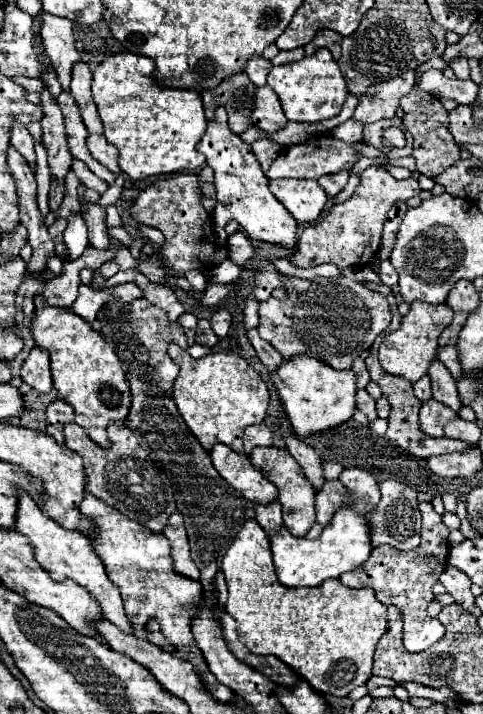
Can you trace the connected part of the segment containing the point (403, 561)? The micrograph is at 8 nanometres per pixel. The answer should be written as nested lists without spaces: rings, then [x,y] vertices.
[[[420,503],[422,513],[422,543],[412,551],[396,551],[394,547],[376,547],[372,549],[368,561],[358,569],[344,573],[340,581],[348,587],[368,585],[376,591],[376,597],[382,605],[394,605],[402,613],[404,621],[404,647],[410,653],[418,653],[434,645],[444,635],[444,627],[438,619],[430,619],[426,613],[428,603],[434,599],[432,585],[438,583],[438,577],[446,569],[448,555],[448,527],[442,523],[442,517],[432,509],[430,503]]]

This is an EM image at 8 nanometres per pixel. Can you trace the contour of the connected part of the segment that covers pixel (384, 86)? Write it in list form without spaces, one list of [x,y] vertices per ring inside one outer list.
[[[404,71],[392,81],[376,83],[376,87],[370,87],[368,95],[360,99],[354,111],[354,119],[362,125],[374,123],[378,119],[392,119],[396,115],[398,101],[402,99],[402,95],[410,93],[414,85],[416,85],[414,71]]]

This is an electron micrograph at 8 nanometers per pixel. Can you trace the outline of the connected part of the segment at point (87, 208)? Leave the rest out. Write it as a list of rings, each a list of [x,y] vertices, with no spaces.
[[[81,183],[78,188],[80,211],[82,211],[82,217],[86,219],[92,247],[96,247],[96,249],[108,249],[110,237],[108,237],[108,227],[106,227],[106,211],[97,203],[86,202],[84,200],[85,190],[86,186]]]

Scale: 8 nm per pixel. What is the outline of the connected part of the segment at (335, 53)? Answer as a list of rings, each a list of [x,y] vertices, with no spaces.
[[[320,29],[320,31],[314,35],[314,39],[304,47],[304,53],[306,53],[306,57],[308,57],[308,55],[312,55],[316,49],[326,47],[326,49],[332,53],[332,57],[338,61],[338,59],[340,59],[340,41],[342,41],[342,37],[340,37],[336,31]]]

